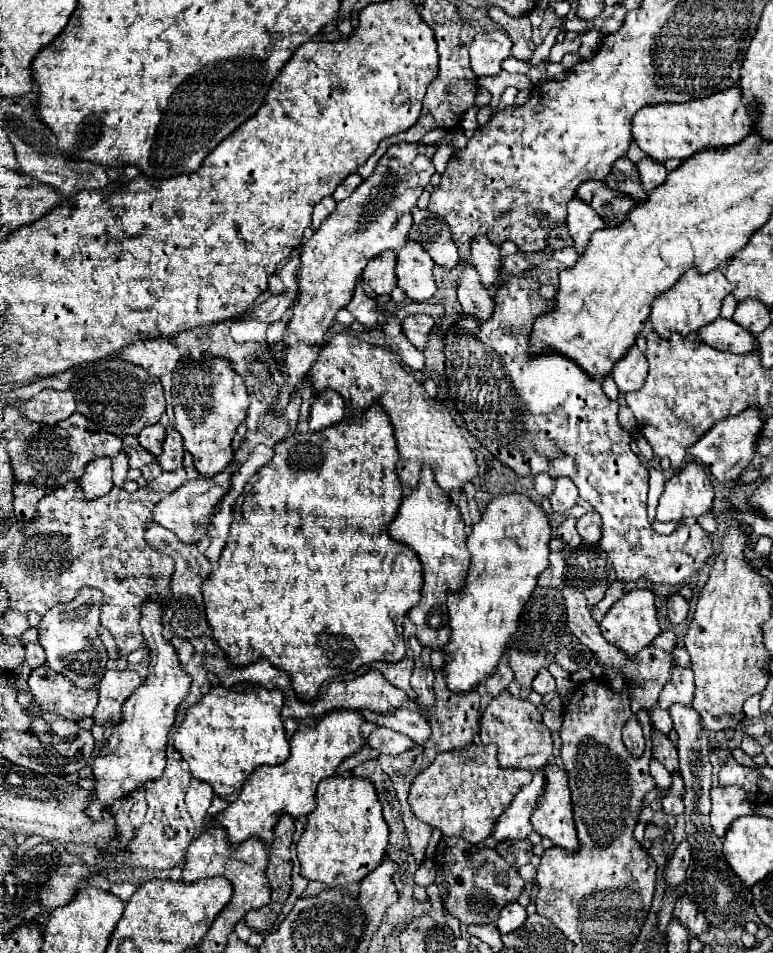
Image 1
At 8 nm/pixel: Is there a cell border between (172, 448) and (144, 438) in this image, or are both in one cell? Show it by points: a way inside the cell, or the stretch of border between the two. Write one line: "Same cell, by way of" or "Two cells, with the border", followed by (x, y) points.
Two cells, with the border (156, 456), (161, 455), (162, 446), (166, 437), (166, 431)

